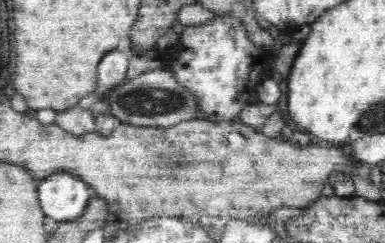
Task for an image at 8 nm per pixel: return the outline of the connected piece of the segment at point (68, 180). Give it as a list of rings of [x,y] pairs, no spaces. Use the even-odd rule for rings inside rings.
[[[65,170],[39,180],[37,195],[45,216],[57,222],[82,216],[90,198],[89,185]]]

